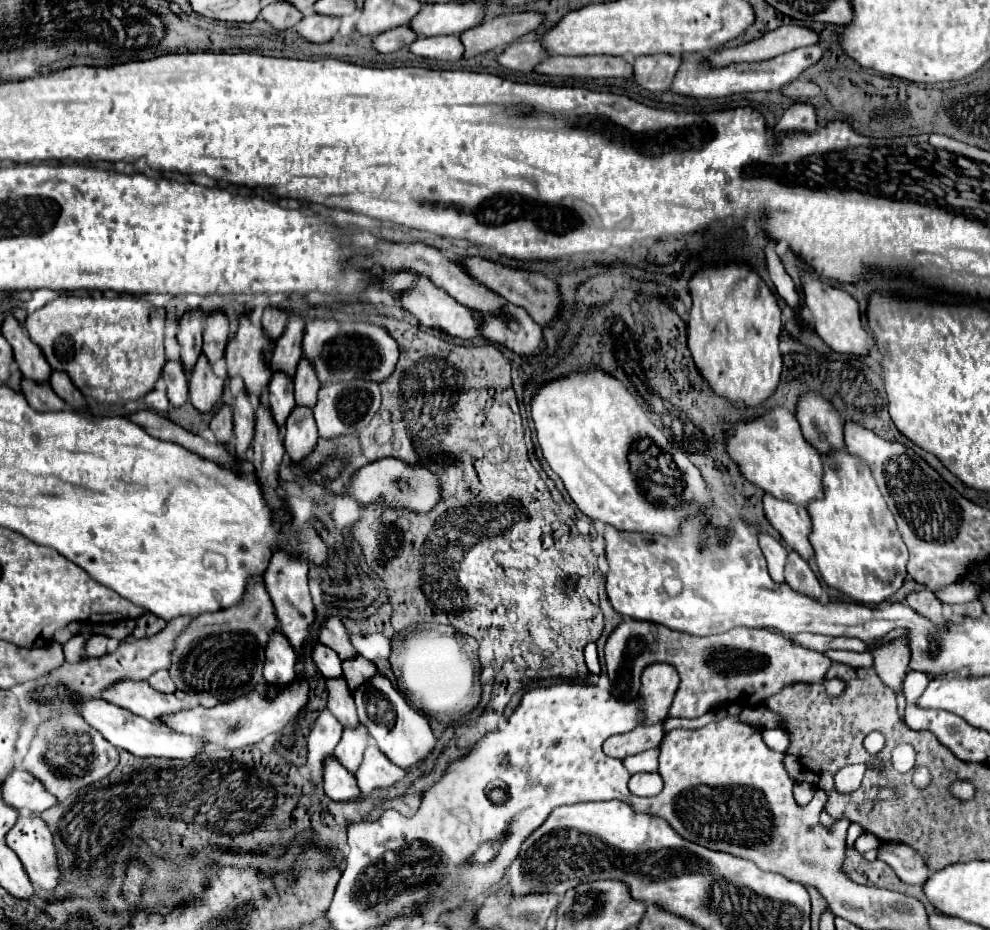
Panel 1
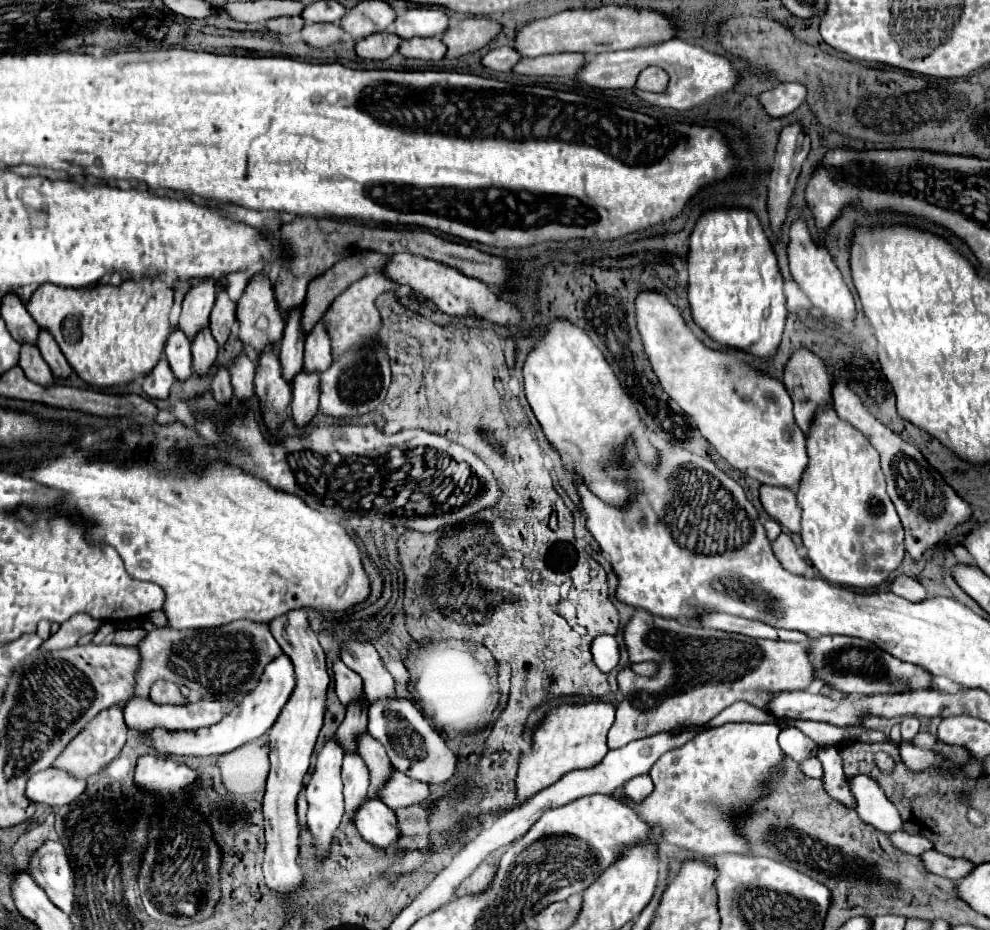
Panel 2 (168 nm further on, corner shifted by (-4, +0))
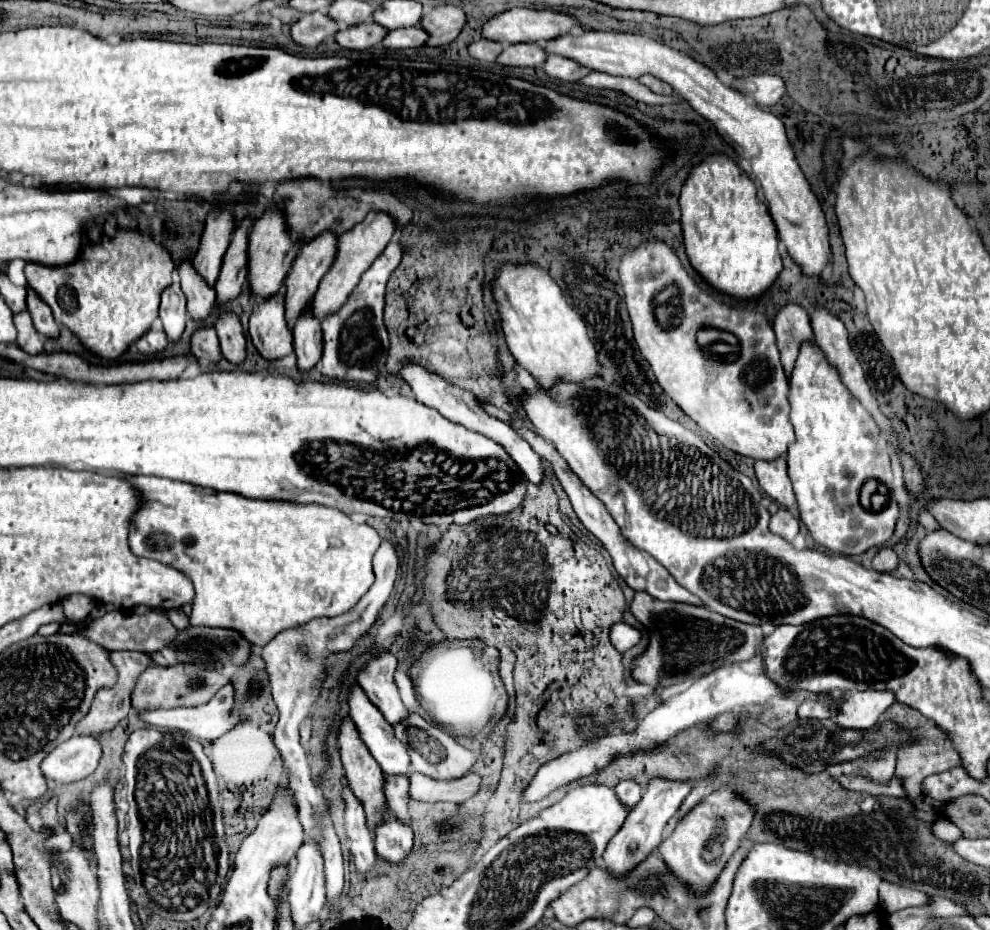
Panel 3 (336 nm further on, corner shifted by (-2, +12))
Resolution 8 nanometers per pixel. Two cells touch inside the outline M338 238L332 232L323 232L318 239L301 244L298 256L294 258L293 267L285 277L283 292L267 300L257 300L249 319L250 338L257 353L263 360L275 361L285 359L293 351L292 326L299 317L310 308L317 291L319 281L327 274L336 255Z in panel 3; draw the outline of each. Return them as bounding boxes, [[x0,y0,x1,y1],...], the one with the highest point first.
[[283,232,338,329],[249,293,293,360]]

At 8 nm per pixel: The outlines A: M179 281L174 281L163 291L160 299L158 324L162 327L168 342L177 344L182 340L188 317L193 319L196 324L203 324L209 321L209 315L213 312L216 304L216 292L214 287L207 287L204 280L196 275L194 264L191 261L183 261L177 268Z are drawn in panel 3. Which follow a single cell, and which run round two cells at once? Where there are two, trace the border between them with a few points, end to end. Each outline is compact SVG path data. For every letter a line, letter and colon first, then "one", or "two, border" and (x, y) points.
A: two, border (179, 281), (179, 287), (185, 297), (185, 308), (188, 316)

